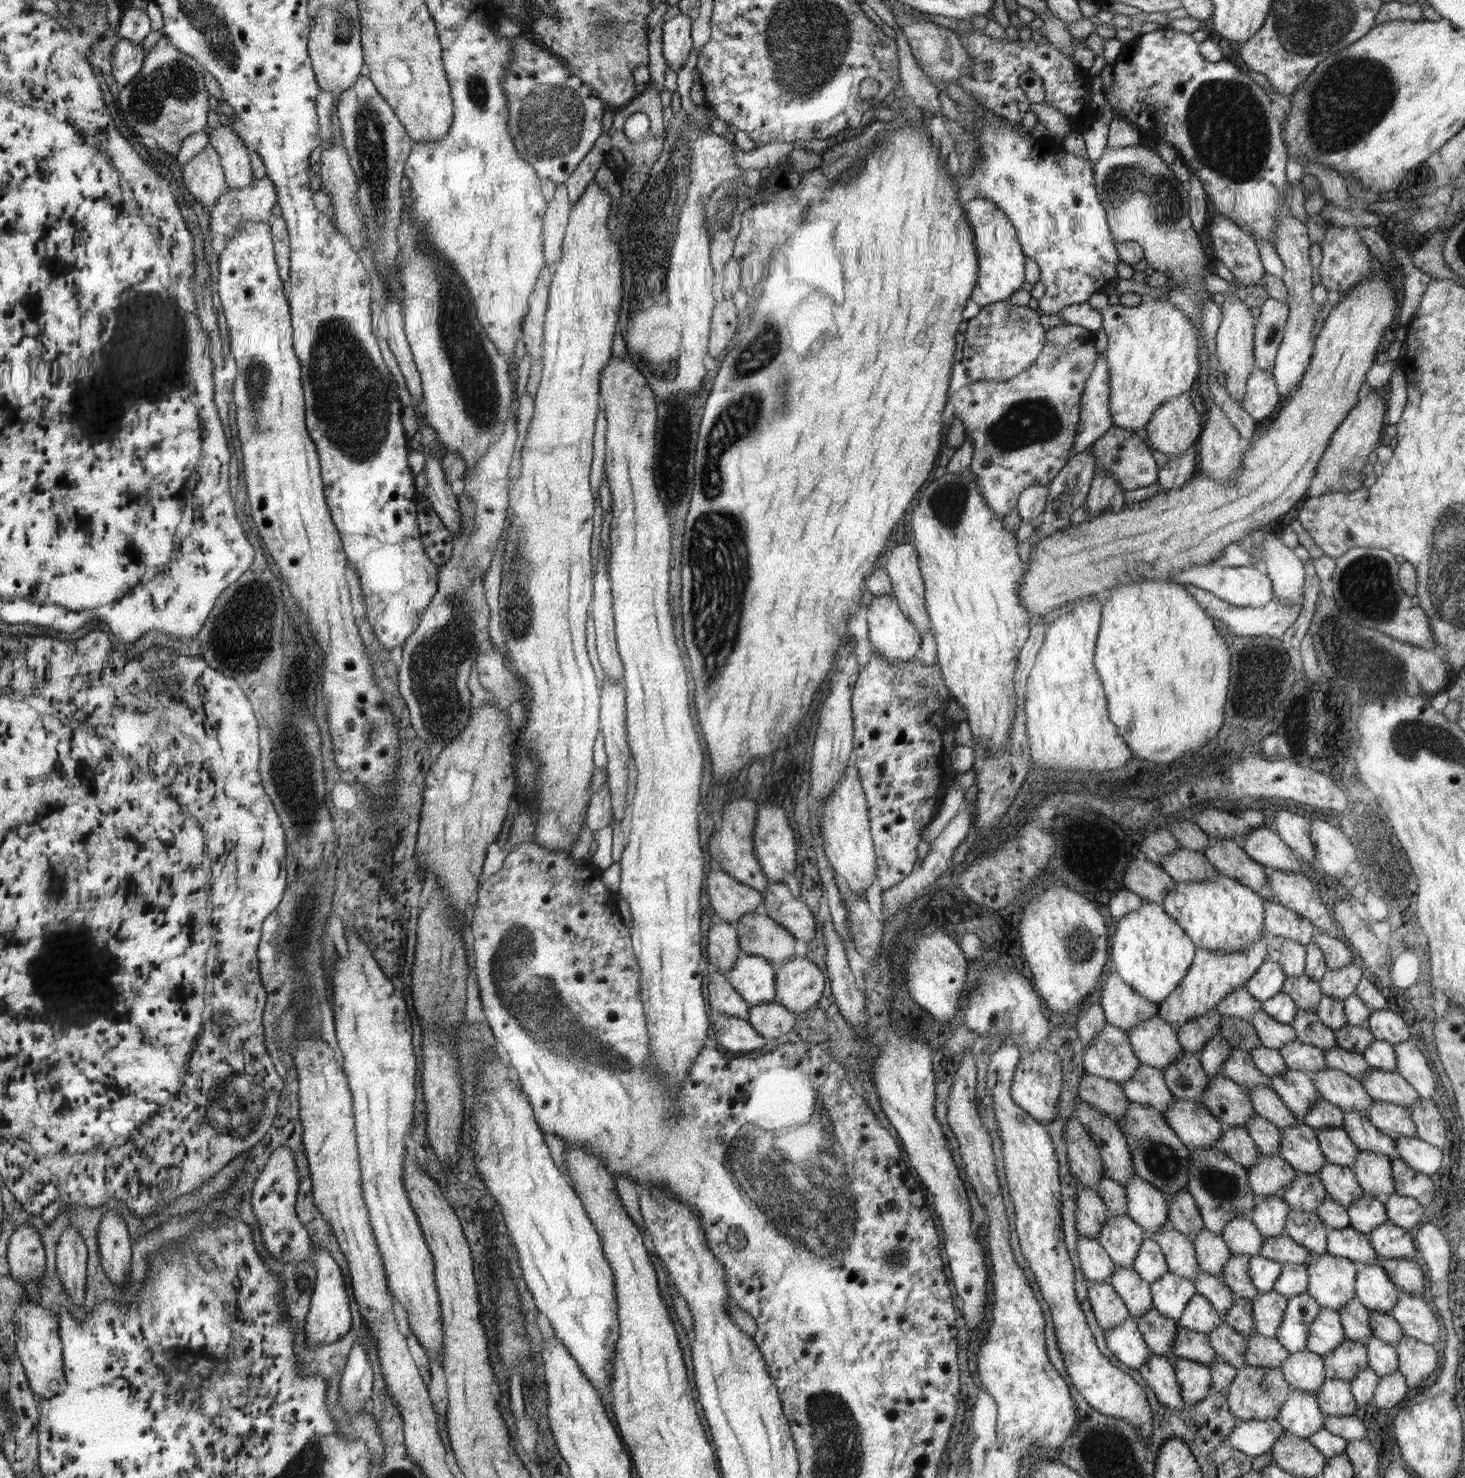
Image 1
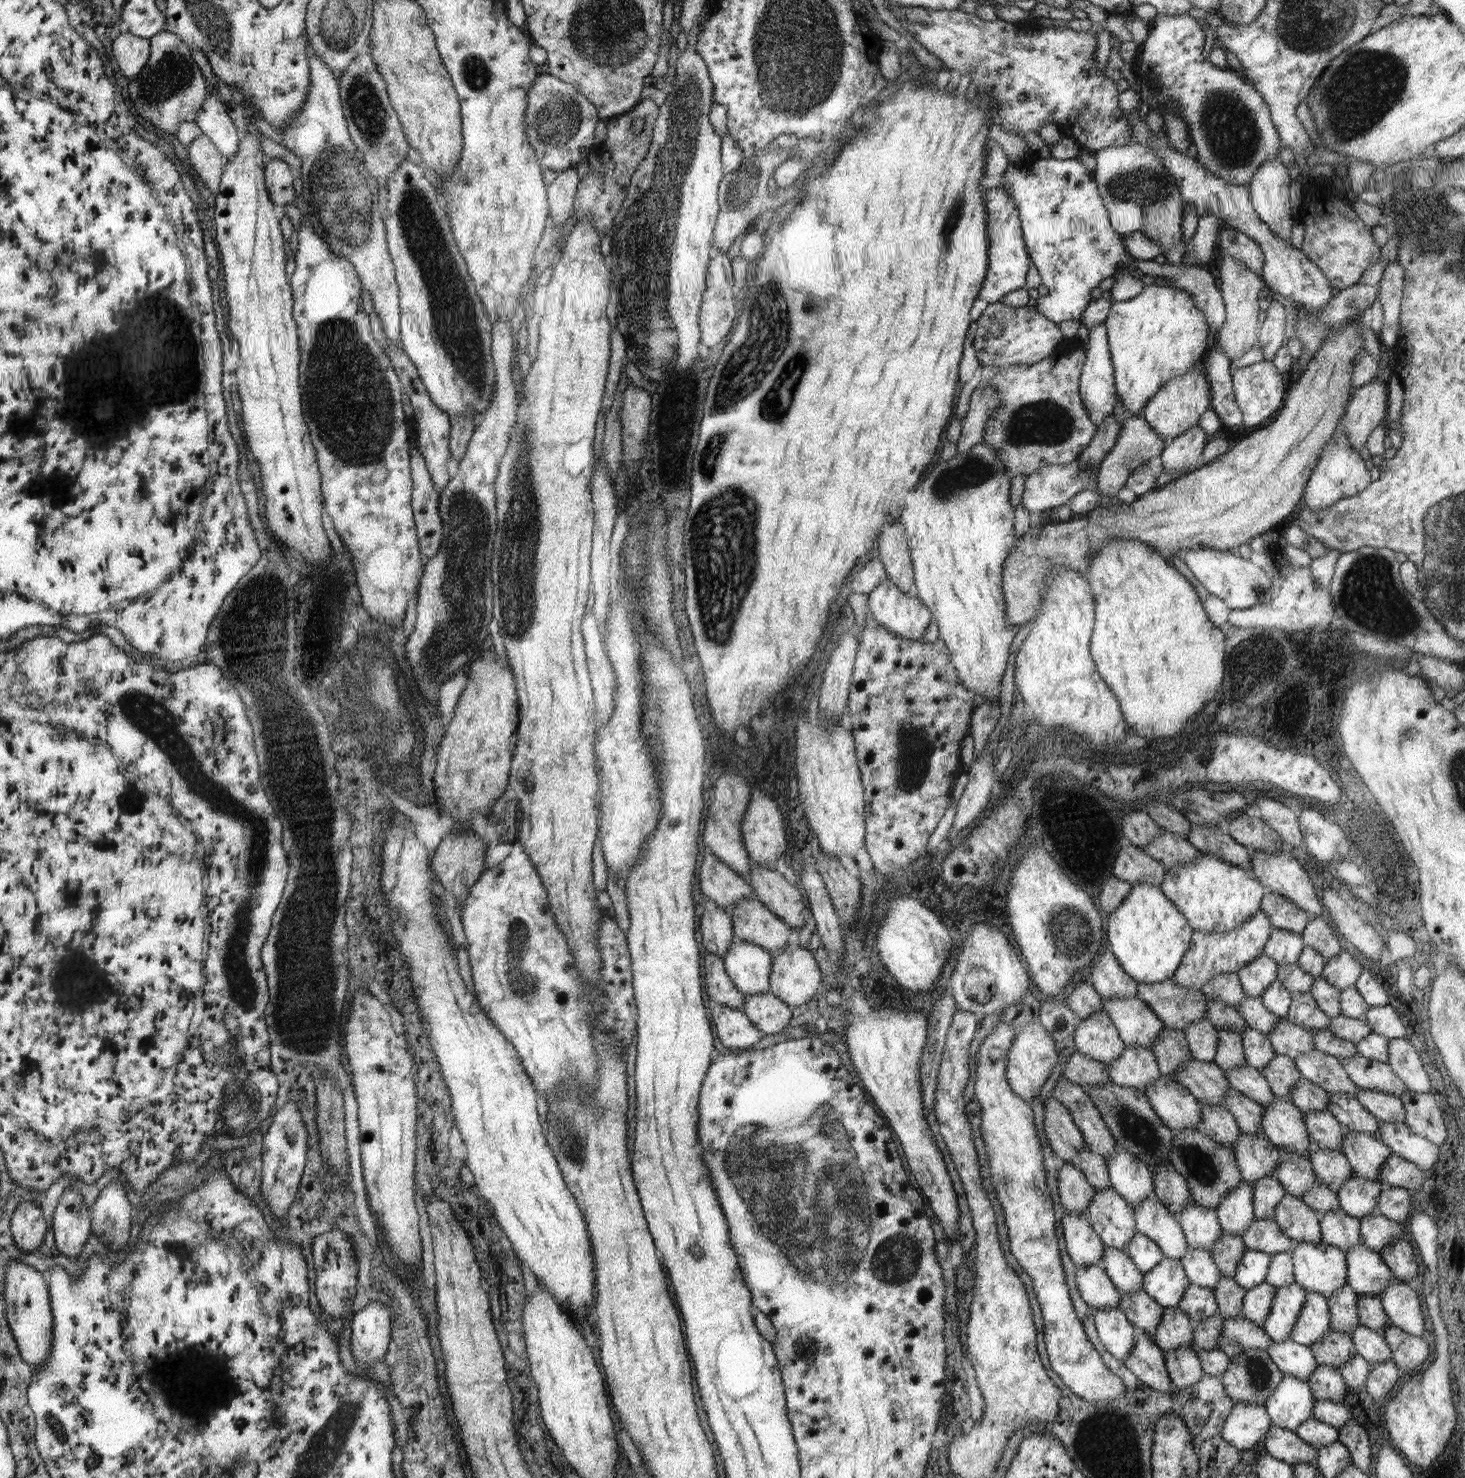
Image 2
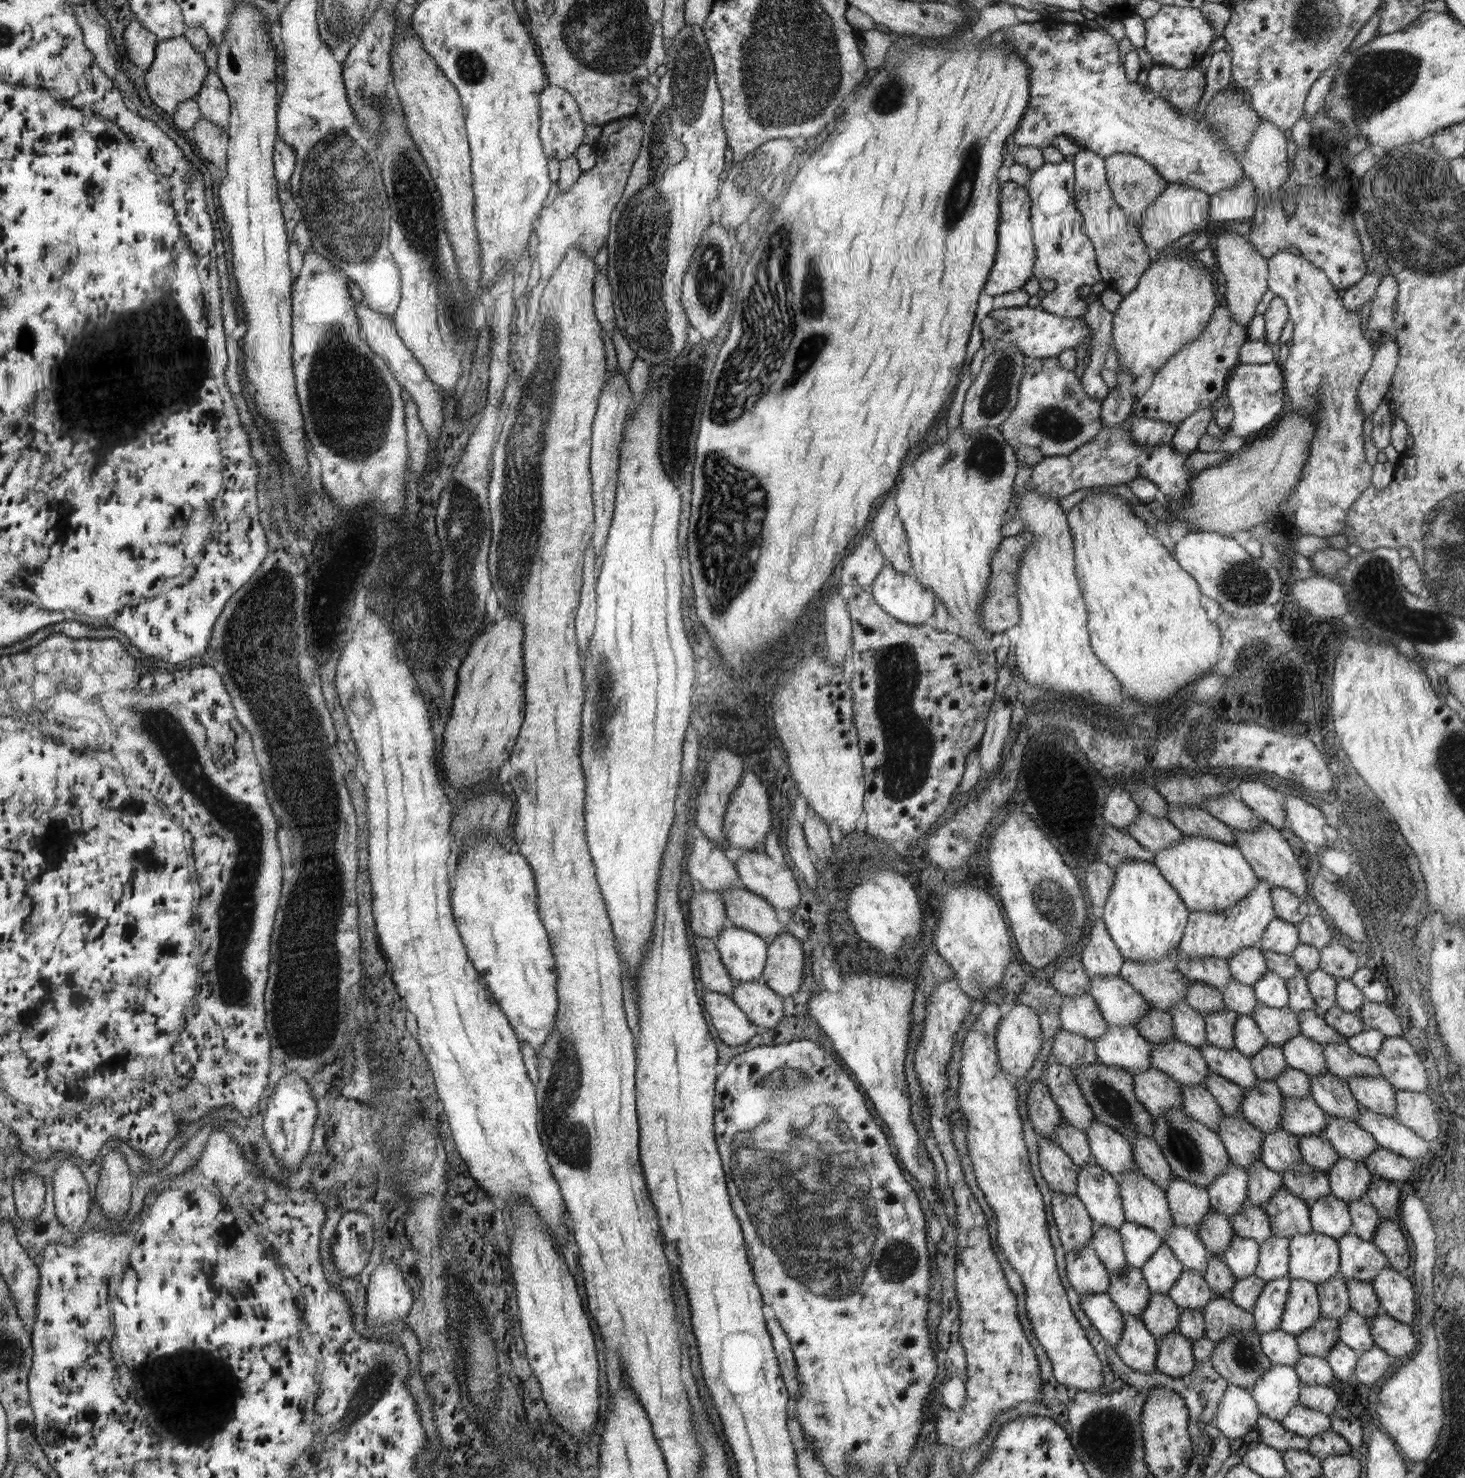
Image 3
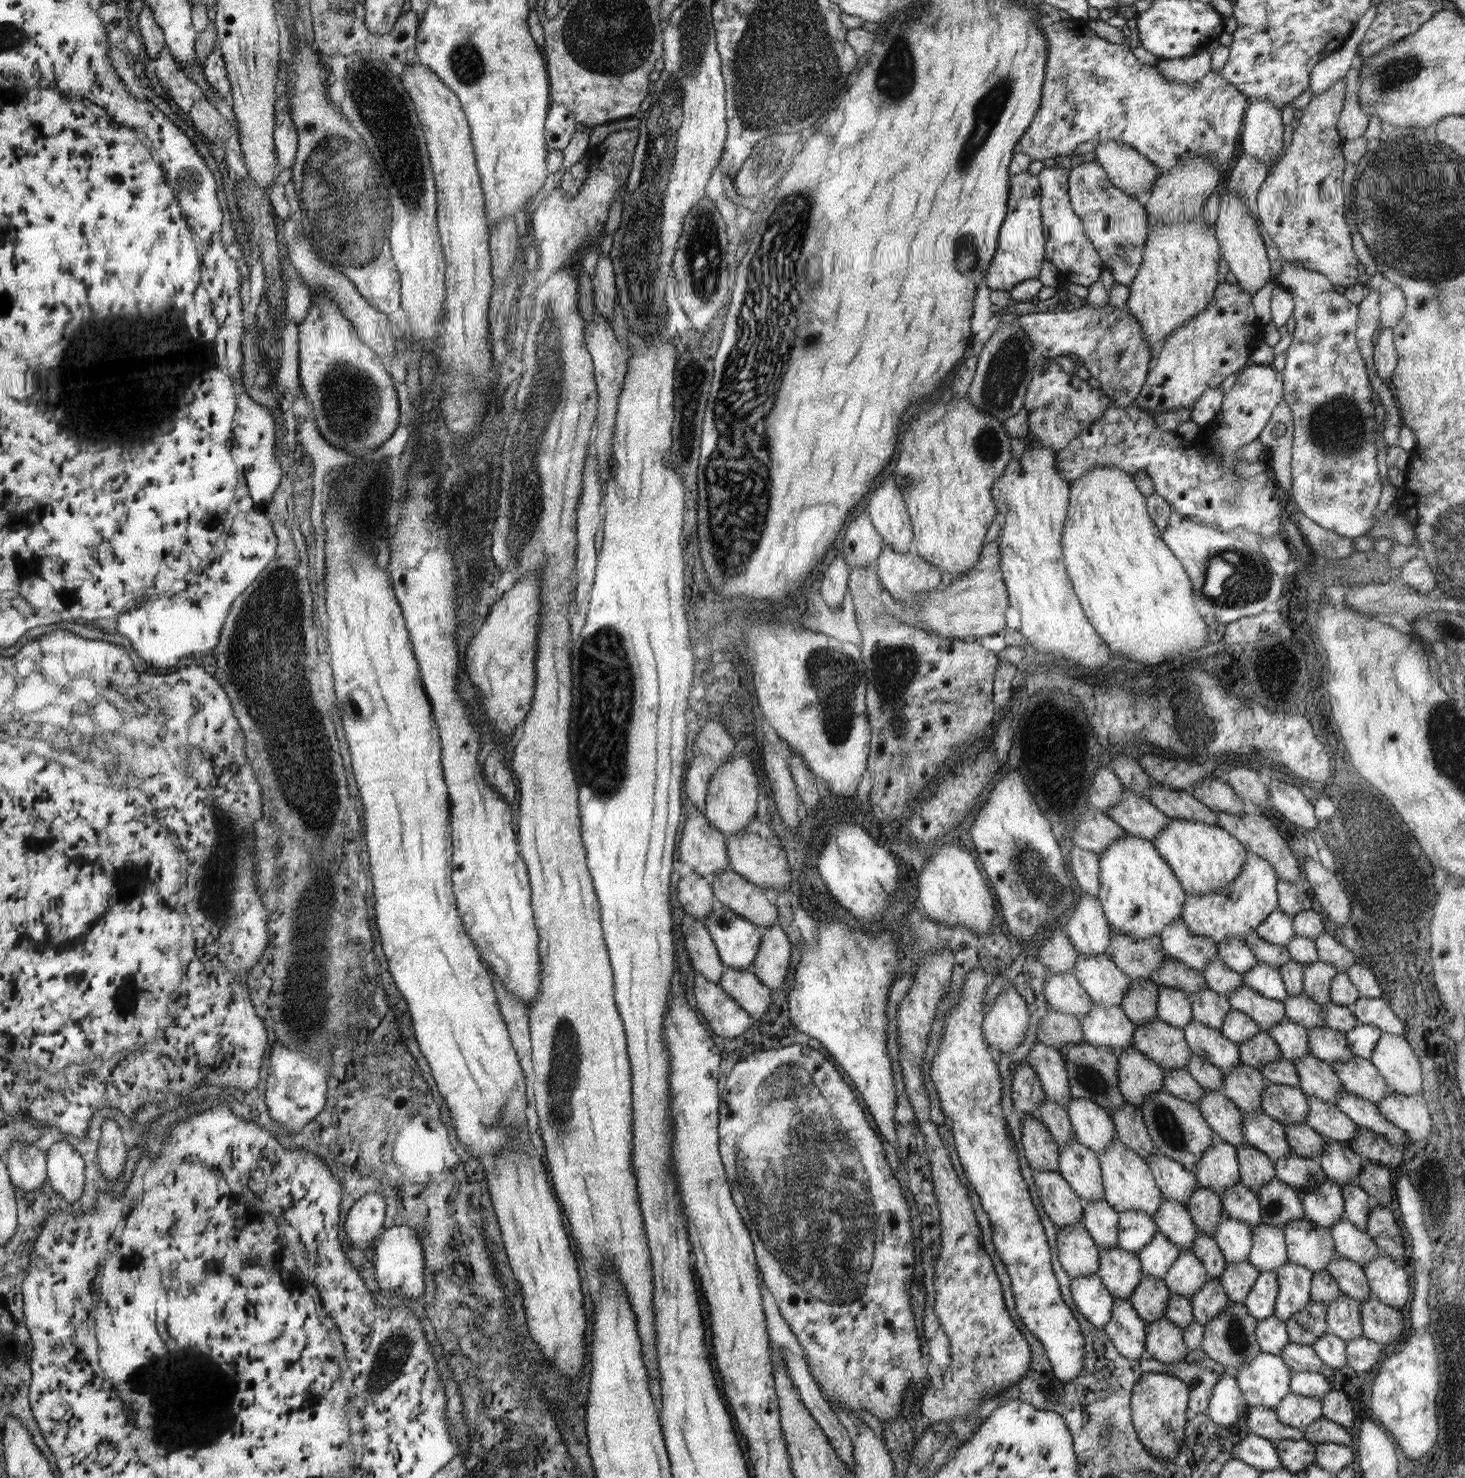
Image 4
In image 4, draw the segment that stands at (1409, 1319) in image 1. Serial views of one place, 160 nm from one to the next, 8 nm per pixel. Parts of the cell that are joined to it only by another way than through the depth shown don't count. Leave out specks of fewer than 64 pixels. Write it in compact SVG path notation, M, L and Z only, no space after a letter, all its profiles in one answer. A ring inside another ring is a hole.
M1381 1251L1378 1258L1375 1258L1372 1262L1367 1262L1363 1266L1363 1271L1367 1276L1371 1292L1386 1306L1401 1309L1410 1300L1410 1280L1408 1280L1408 1274L1404 1270L1404 1264L1401 1261L1392 1259Z

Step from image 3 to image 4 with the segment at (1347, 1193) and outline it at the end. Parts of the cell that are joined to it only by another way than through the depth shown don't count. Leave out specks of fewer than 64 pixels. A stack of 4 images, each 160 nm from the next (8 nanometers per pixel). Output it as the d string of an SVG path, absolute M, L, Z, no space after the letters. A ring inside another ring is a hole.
M1324 1138L1325 1147L1318 1157L1320 1166L1326 1173L1327 1180L1344 1187L1344 1185L1357 1181L1364 1159L1356 1154L1348 1144L1342 1144L1329 1138Z

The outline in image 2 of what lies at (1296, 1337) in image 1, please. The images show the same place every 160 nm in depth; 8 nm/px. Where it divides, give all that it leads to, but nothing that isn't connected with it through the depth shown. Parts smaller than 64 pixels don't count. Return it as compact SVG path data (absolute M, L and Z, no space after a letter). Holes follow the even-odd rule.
M1295 1282L1277 1288L1269 1317L1263 1326L1266 1334L1274 1342L1284 1342L1291 1338L1292 1329L1304 1306L1306 1295L1307 1291Z

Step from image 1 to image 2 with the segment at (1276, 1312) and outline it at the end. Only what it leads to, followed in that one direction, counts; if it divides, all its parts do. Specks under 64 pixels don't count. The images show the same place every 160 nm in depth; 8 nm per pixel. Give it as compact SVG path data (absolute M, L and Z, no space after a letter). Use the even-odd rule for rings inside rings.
M1263 1282L1246 1291L1241 1314L1250 1322L1263 1327L1269 1317L1277 1288Z

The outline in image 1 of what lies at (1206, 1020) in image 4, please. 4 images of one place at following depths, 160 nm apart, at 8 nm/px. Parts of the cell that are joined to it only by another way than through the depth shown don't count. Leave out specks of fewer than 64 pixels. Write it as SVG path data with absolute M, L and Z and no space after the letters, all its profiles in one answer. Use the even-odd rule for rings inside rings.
M1238 1048L1232 1049L1231 1055L1224 1063L1221 1075L1245 1089L1253 1088L1257 1084L1269 1086L1271 1083L1270 1077L1255 1065L1250 1052Z

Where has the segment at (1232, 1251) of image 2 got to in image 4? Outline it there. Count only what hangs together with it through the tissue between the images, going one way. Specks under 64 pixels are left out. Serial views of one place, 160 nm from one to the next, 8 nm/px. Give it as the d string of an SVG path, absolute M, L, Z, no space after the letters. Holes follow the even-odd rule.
M1202 1186L1194 1191L1186 1207L1197 1228L1211 1236L1225 1216L1221 1196Z

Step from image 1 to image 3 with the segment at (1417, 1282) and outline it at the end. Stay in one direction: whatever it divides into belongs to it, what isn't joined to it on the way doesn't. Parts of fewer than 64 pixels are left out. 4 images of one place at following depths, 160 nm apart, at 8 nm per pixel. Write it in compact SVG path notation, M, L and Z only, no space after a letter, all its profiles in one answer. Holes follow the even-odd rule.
M1381 1217L1373 1243L1387 1256L1389 1268L1405 1273L1410 1266L1410 1253L1408 1253L1410 1250L1395 1220Z

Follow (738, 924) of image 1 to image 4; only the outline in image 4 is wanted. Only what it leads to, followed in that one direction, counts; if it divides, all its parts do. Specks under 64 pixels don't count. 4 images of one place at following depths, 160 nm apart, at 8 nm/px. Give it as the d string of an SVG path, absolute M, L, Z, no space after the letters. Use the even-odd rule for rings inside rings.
M730 868L714 874L712 888L715 888L716 898L726 909L731 909L744 920L752 921L752 924L768 928L778 920L778 908L768 902L759 886L746 881Z

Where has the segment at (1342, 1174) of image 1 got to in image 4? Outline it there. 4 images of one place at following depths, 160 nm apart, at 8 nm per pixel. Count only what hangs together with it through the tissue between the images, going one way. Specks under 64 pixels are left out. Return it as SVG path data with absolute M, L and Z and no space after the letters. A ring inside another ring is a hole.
M1306 1123L1286 1124L1288 1144L1291 1150L1304 1158L1315 1158L1322 1154L1325 1147L1323 1136Z

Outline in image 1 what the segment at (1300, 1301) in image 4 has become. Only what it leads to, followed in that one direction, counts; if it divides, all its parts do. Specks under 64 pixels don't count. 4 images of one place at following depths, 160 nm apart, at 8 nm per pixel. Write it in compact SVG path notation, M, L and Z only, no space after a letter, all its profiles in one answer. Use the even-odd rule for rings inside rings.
M1321 1307L1320 1314L1311 1322L1307 1336L1307 1349L1317 1356L1338 1348L1347 1338L1341 1323L1339 1312Z

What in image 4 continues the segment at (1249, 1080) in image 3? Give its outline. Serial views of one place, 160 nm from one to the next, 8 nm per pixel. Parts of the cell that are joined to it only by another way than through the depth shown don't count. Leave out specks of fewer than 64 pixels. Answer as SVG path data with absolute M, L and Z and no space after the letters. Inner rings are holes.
M1193 1020L1183 1032L1190 1051L1221 1071L1228 1072L1241 1063L1238 1045L1215 1028L1208 1028Z

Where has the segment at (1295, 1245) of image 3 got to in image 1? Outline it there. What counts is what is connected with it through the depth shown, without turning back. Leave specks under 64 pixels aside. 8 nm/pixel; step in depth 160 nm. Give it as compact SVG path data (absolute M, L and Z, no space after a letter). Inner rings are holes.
M1311 1252L1307 1264L1309 1283L1307 1293L1321 1307L1340 1310L1355 1297L1358 1264L1328 1252Z

